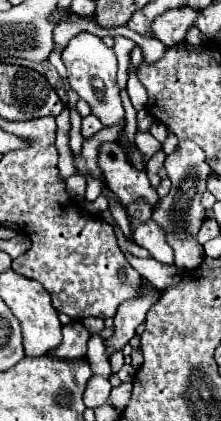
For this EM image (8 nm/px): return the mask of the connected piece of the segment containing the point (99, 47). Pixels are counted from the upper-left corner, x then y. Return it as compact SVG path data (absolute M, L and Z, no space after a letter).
M79 33L77 37L73 37L69 41L69 45L63 49L61 57L63 57L63 63L65 63L67 71L69 71L69 83L71 83L71 87L77 91L77 95L81 99L85 99L91 105L91 113L103 123L103 127L121 125L121 131L119 131L119 137L115 139L115 143L119 143L125 149L127 161L135 169L145 171L145 161L143 161L141 151L133 143L125 141L125 137L123 137L125 111L123 111L123 105L121 105L119 87L117 87L117 57L115 57L115 51L109 49L99 37L95 37L91 33Z

